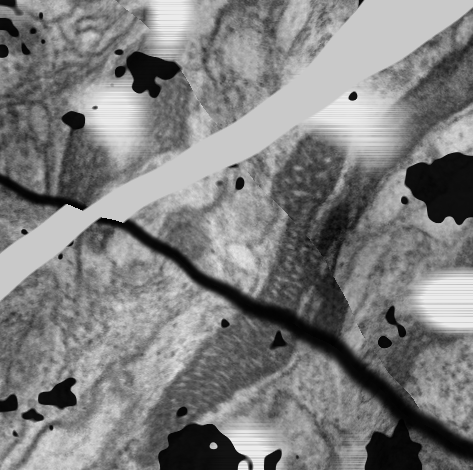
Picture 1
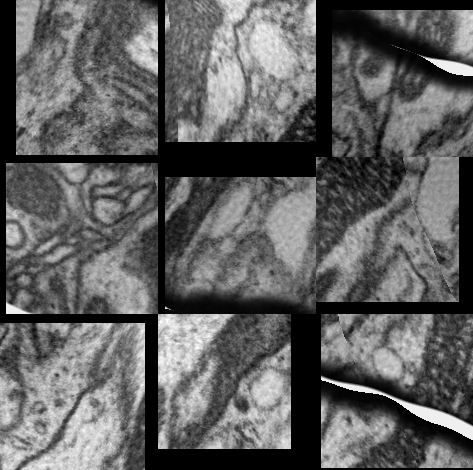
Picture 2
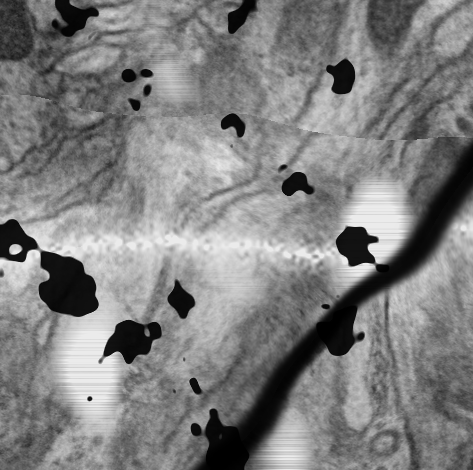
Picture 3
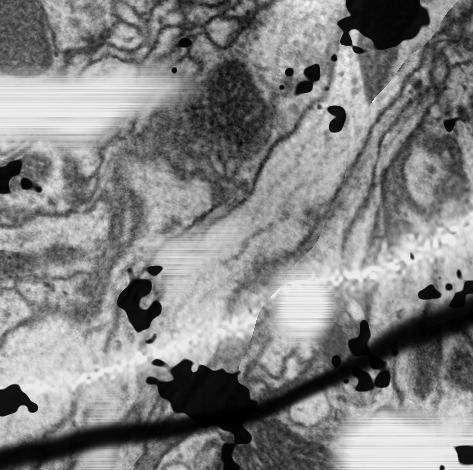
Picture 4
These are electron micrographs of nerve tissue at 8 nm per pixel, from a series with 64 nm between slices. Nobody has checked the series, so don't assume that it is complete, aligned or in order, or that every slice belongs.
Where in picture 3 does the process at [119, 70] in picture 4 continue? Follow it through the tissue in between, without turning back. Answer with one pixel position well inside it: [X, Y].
[91, 61]

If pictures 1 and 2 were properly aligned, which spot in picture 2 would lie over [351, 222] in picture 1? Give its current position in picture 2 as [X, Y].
[192, 224]

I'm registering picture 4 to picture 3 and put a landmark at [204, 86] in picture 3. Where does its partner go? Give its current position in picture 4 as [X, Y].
[211, 106]

